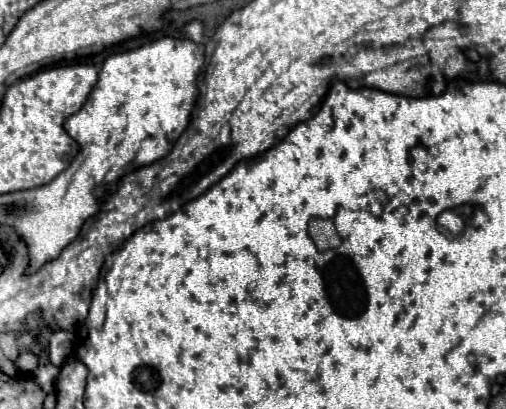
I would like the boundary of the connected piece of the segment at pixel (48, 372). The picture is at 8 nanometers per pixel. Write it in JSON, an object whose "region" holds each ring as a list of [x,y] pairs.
{"region":[[[53,364],[39,366],[39,368],[33,372],[33,380],[35,380],[45,392],[53,392],[53,390],[55,390],[55,384],[57,384],[57,378],[59,378],[59,372],[61,372],[61,368],[59,368],[59,366],[53,366]]]}

